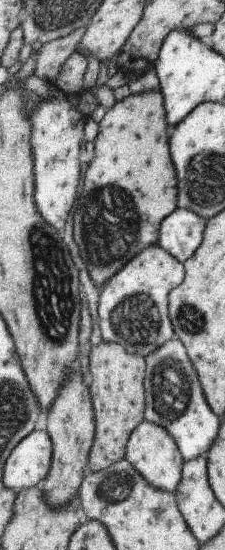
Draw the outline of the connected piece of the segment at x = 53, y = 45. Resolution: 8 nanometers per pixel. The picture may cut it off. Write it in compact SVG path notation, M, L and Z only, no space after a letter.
M79 27L71 35L60 39L45 42L38 51L35 75L44 81L57 80L60 77L65 63L76 53L81 42L81 35L85 27Z

